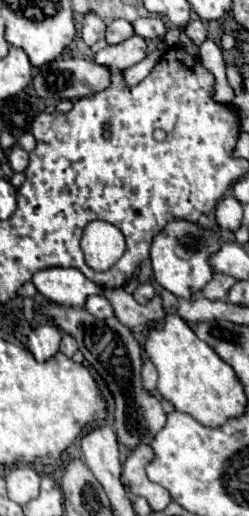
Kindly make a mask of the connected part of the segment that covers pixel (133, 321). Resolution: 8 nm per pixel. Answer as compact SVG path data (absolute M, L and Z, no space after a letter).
M106 289L104 297L112 303L116 317L132 331L142 331L148 321L160 321L164 317L160 295L154 295L146 305L136 303L124 289Z

